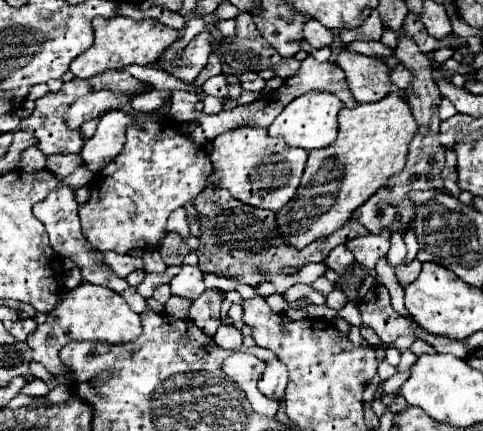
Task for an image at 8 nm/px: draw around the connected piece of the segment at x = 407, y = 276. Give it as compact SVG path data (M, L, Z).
M414 260L414 262L412 262L412 264L408 264L408 266L396 268L396 278L398 278L398 282L400 282L402 286L412 284L412 282L418 278L418 274L420 274L420 266L422 266L422 262Z

